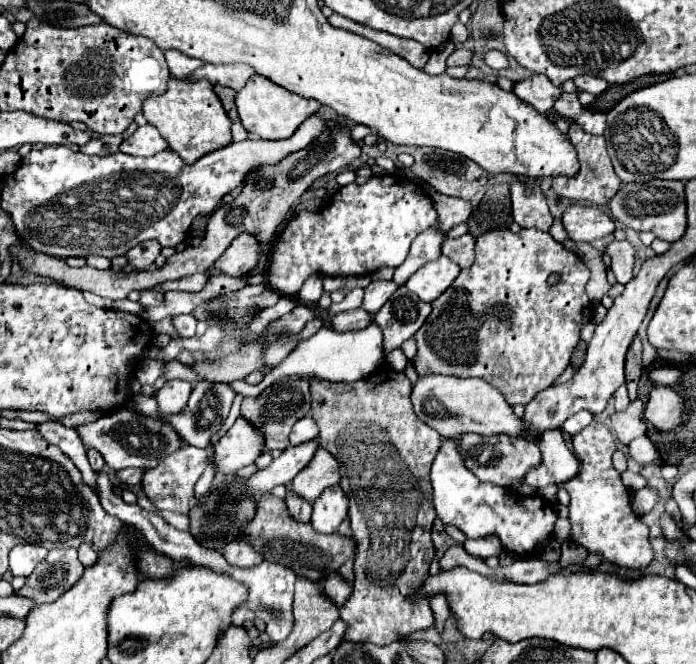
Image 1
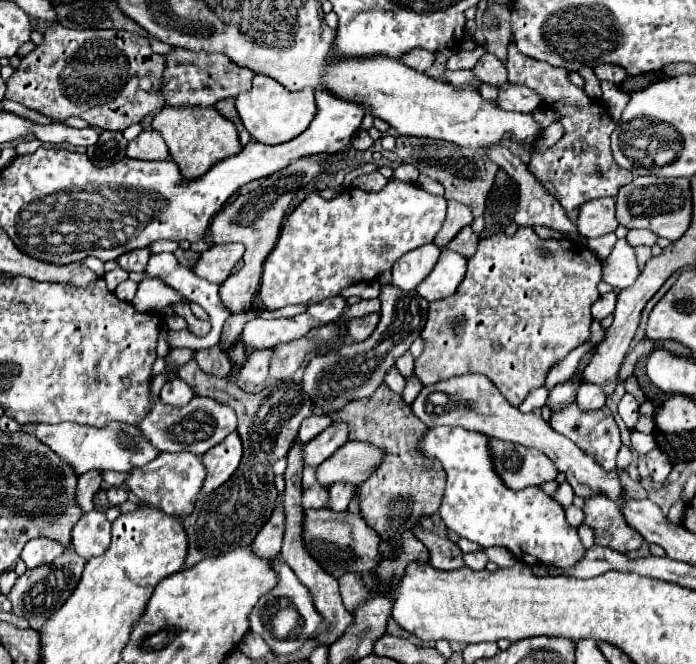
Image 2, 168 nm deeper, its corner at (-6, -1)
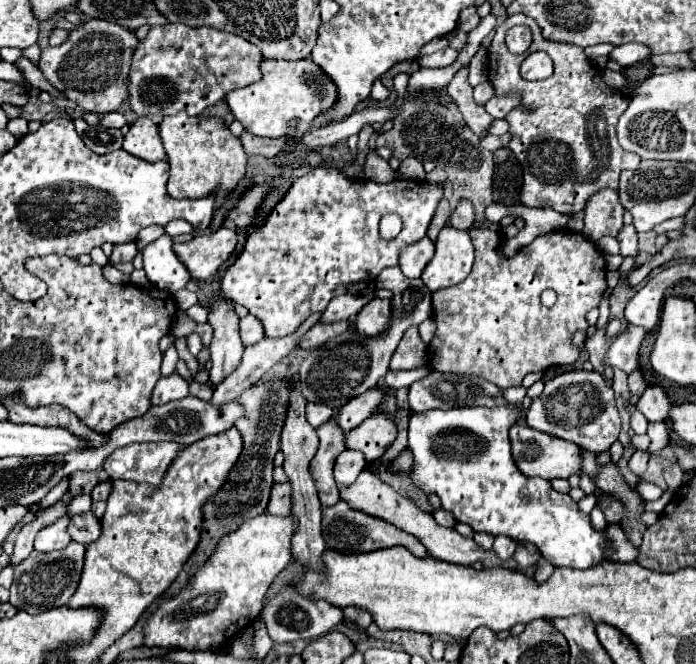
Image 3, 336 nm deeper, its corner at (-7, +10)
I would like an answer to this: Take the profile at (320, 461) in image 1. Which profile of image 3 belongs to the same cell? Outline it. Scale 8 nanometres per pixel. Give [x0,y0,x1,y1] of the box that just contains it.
[346,414,396,462]

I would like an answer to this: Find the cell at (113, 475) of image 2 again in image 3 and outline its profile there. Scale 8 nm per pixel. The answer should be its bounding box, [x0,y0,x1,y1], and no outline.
[70,468,108,496]

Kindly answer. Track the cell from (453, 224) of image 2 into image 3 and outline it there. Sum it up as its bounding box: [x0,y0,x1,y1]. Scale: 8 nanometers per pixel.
[426,200,452,240]

